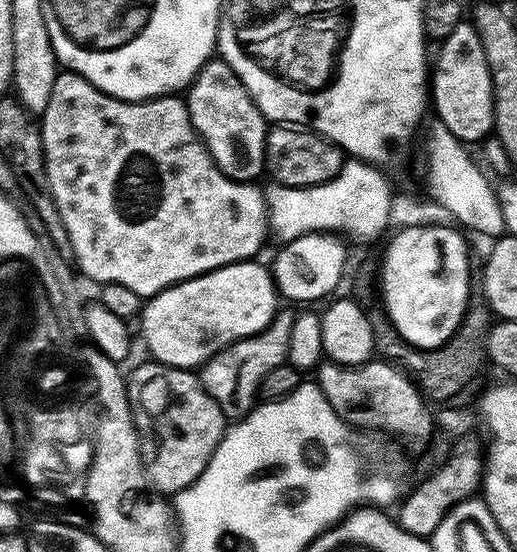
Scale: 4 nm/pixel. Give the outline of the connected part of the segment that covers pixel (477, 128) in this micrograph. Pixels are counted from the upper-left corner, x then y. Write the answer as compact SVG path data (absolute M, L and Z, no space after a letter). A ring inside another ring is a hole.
M462 21L438 47L437 64L431 67L432 110L437 110L436 118L462 143L480 144L493 131L493 86L479 33L472 22Z

